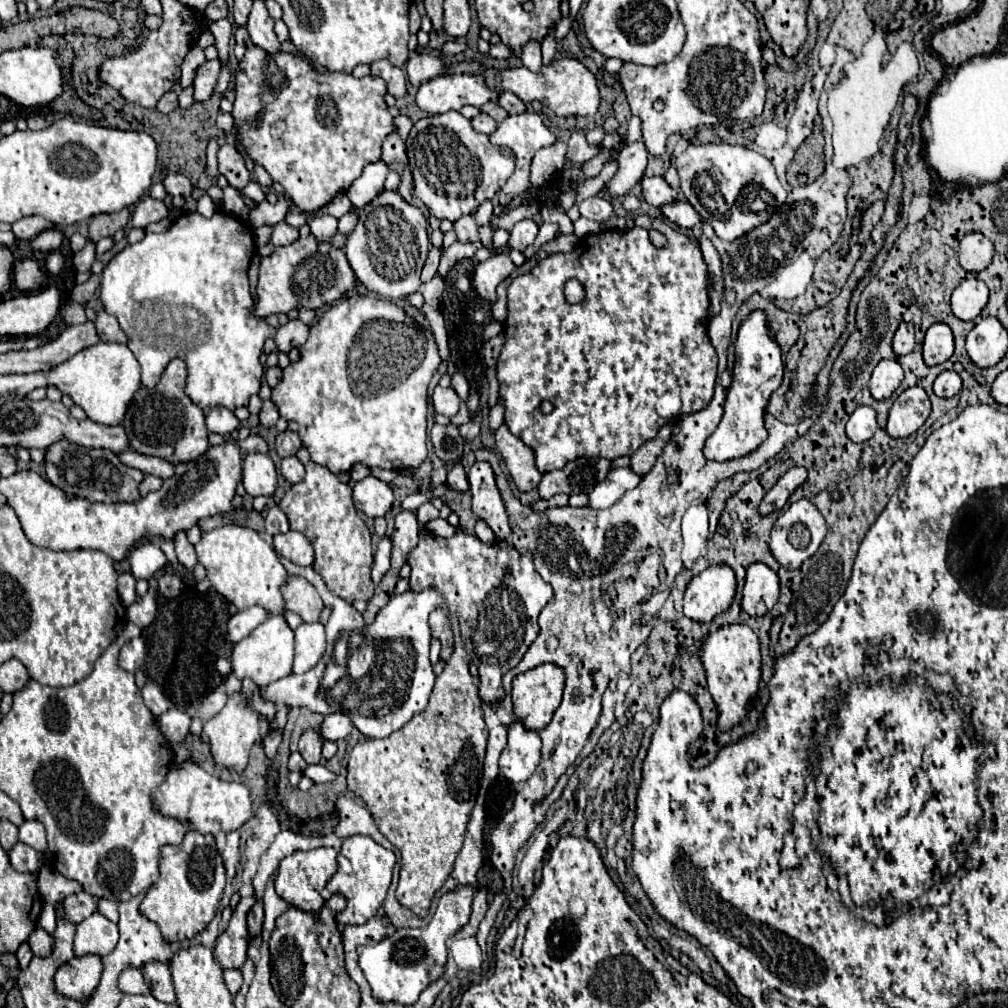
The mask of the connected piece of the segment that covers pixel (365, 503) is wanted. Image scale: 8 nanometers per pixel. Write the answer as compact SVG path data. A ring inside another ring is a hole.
M367 476L353 486L353 502L355 508L361 510L365 516L377 518L385 516L391 510L395 494L391 486L375 476Z

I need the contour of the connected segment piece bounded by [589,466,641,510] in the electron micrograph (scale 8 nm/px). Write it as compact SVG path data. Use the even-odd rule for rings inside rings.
M629 466L627 468L613 468L603 482L599 482L593 492L589 494L589 506L599 510L599 508L609 508L623 496L625 490L635 488L641 482L641 476L635 474Z

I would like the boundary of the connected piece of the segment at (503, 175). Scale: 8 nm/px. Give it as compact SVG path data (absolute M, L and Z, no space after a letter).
M455 110L415 122L407 138L407 156L413 172L413 194L429 208L431 216L437 216L439 220L447 218L451 222L459 220L463 214L473 214L481 202L491 200L495 192L499 192L501 186L509 180L515 168L515 156L511 150L493 146L487 134L475 132L471 122Z

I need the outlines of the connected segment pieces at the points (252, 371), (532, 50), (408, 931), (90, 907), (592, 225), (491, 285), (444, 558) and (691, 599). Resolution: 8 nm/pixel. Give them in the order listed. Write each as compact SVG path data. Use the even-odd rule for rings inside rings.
M183 212L169 230L161 234L145 234L141 242L125 246L109 260L103 270L99 296L105 312L113 314L127 332L127 346L141 364L141 384L145 388L157 384L159 374L169 360L181 358L189 370L185 392L205 414L217 406L229 410L247 406L249 398L259 392L263 376L259 356L263 352L263 342L275 336L275 328L255 316L247 284L253 252L253 234L235 216L215 212L211 218L205 218L199 212Z
M527 44L521 60L531 72L539 72L541 70L541 48L539 48L539 44Z
M461 886L453 892L441 896L433 920L423 928L401 928L391 936L383 938L373 946L359 946L359 966L373 988L373 996L383 1002L415 1004L421 990L443 974L447 962L447 938L461 930L471 914L475 890L471 886Z
M77 892L77 894L65 896L57 906L59 906L65 920L69 920L73 924L79 924L81 920L89 918L95 912L97 902L95 902L95 898L91 894Z
M583 217L574 222L573 227L577 236L587 236L587 234L598 233L601 230L601 225L598 222L587 220Z
M495 254L489 260L477 264L475 276L473 276L475 290L479 292L481 298L495 302L497 300L497 286L505 278L509 278L515 270L517 270L517 266L509 258L509 254Z
M421 530L419 544L409 552L407 562L411 566L411 590L433 584L443 590L445 602L453 606L461 636L471 644L469 652L473 658L477 656L481 700L495 708L505 698L501 686L503 674L521 662L523 654L539 634L539 612L553 600L553 588L543 582L533 568L533 554L527 552L521 556L505 542L487 546L465 532L457 532L451 538L439 538ZM507 566L511 568L509 574L505 572Z
M711 566L695 576L685 592L685 616L709 624L715 616L729 610L735 596L735 572L729 566Z

